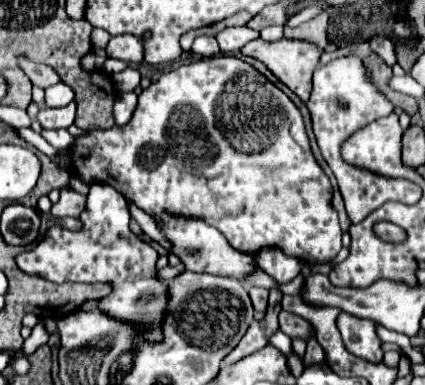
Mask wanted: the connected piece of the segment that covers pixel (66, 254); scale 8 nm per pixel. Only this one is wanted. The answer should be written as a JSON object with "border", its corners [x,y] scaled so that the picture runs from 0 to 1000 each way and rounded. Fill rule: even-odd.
{"border":[[[245,475],[216,481],[207,532],[188,558],[188,574],[188,600],[160,600],[141,584],[118,590],[108,616],[71,657],[42,662],[42,694],[127,735],[264,735],[268,756],[235,782],[235,803],[264,823],[339,844],[348,855],[344,881],[376,886],[376,834],[395,787],[395,745],[367,725],[367,647],[315,610],[301,590],[306,548],[292,506]]]}

